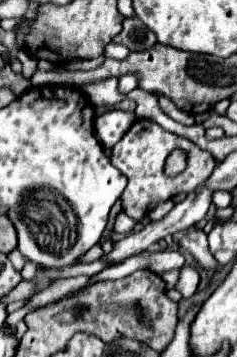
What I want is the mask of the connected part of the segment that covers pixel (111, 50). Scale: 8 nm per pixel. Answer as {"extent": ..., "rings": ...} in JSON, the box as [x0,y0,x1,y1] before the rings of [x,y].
{"extent":[104,42,130,60],"rings":[[[110,42],[106,45],[104,54],[105,56],[108,56],[108,58],[122,60],[125,59],[128,54],[130,54],[130,50],[126,50],[126,47],[123,45]]]}

